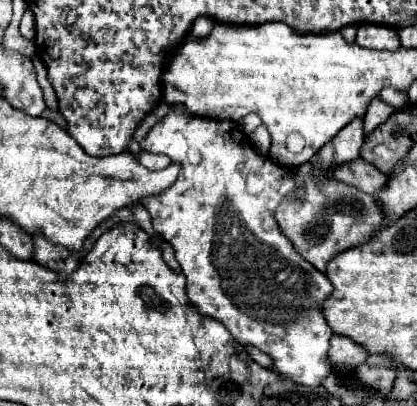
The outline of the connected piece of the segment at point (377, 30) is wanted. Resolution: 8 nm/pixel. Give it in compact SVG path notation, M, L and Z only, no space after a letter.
M365 24L357 29L355 43L363 49L396 50L400 45L397 30L385 25Z

